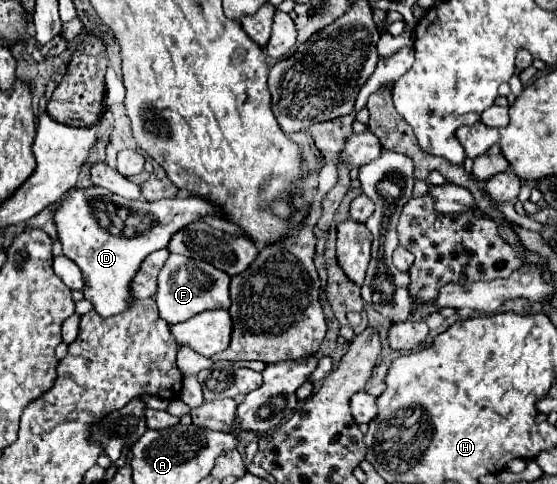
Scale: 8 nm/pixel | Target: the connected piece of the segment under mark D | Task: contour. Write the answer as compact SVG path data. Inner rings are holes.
M100 186L88 188L72 188L54 208L54 224L58 232L58 240L62 244L62 254L68 256L84 274L84 298L92 302L100 316L114 316L128 308L130 280L138 272L142 260L160 248L166 248L174 232L182 230L184 226L198 222L206 216L226 218L224 210L206 202L206 198L190 196L190 198L172 198L172 200L124 200L122 196L112 194ZM96 212L108 212L112 226L102 228Z

